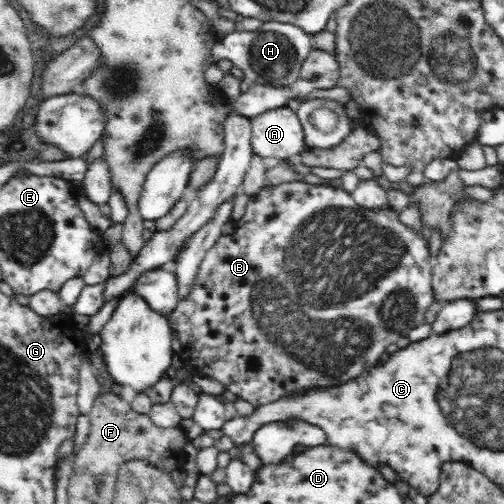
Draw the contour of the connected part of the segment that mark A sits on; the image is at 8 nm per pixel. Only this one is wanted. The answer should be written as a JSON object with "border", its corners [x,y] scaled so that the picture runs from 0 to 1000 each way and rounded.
{"border":[[[577,210],[530,218],[496,242],[498,288],[514,312],[562,317],[603,294],[599,250]]]}

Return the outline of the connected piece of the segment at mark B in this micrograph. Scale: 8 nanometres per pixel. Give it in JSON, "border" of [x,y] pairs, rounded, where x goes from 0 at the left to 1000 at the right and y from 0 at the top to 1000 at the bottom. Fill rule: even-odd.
{"border":[[[595,357],[542,371],[524,369],[510,385],[510,395],[492,401],[464,464],[437,468],[409,500],[393,528],[377,583],[355,595],[349,615],[331,629],[341,659],[353,663],[353,677],[361,685],[365,726],[393,748],[433,756],[446,772],[512,808],[560,794],[563,786],[583,786],[587,778],[683,764],[726,738],[736,724],[754,720],[754,710],[770,702],[772,687],[802,687],[802,679],[810,679],[810,671],[802,669],[810,669],[815,655],[847,641],[845,619],[863,597],[849,474],[833,456],[802,446],[792,425],[776,411],[746,417],[722,413],[700,395],[694,381],[663,363],[657,369],[619,367]]]}

